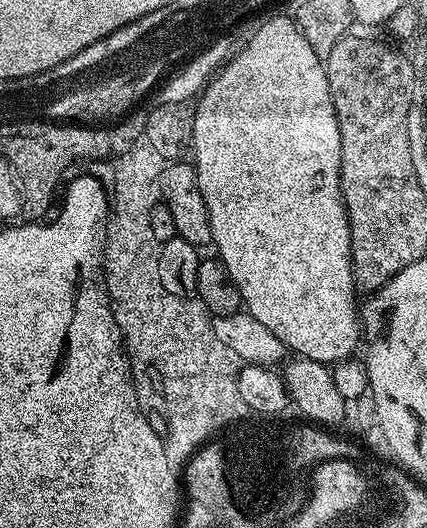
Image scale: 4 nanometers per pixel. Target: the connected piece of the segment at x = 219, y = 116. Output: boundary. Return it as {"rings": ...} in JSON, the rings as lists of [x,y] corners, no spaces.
{"rings":[[[279,16],[275,22],[270,22],[269,26],[265,26],[265,29],[261,30],[260,34],[257,34],[253,39],[252,46],[249,46],[248,50],[241,55],[241,58],[237,59],[237,62],[227,64],[223,66],[219,73],[209,82],[207,86],[200,91],[200,95],[196,101],[196,112],[194,114],[194,122],[197,123],[196,127],[196,142],[197,146],[194,149],[197,151],[197,179],[199,180],[199,192],[203,192],[203,204],[207,204],[207,216],[211,220],[211,236],[213,241],[211,243],[216,257],[221,259],[222,264],[227,268],[227,272],[231,272],[231,280],[235,280],[235,288],[239,288],[241,293],[242,307],[249,314],[259,320],[260,324],[263,324],[264,328],[267,328],[272,335],[277,336],[279,340],[285,345],[286,351],[292,352],[294,355],[302,358],[309,358],[313,362],[324,362],[326,364],[336,364],[344,362],[347,358],[354,357],[355,351],[358,349],[359,343],[363,338],[363,327],[359,321],[359,298],[355,293],[355,287],[353,285],[353,265],[351,264],[351,232],[349,231],[349,221],[347,220],[347,212],[345,211],[345,201],[341,195],[341,145],[339,144],[339,120],[335,116],[335,108],[333,107],[333,101],[331,100],[331,92],[329,91],[329,85],[327,84],[327,76],[325,75],[325,63],[322,58],[313,51],[311,44],[307,44],[307,40],[303,40],[303,32],[299,32],[299,28],[293,23],[292,18],[288,16]]]}

